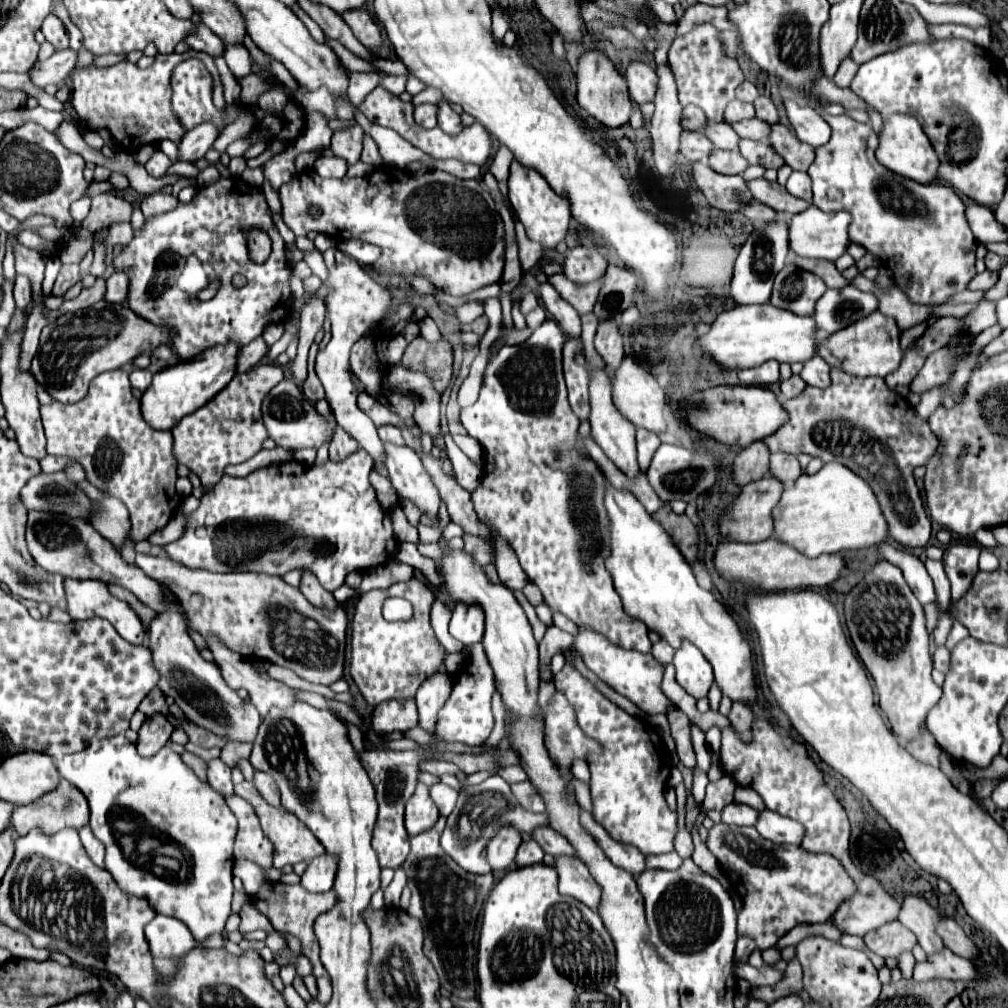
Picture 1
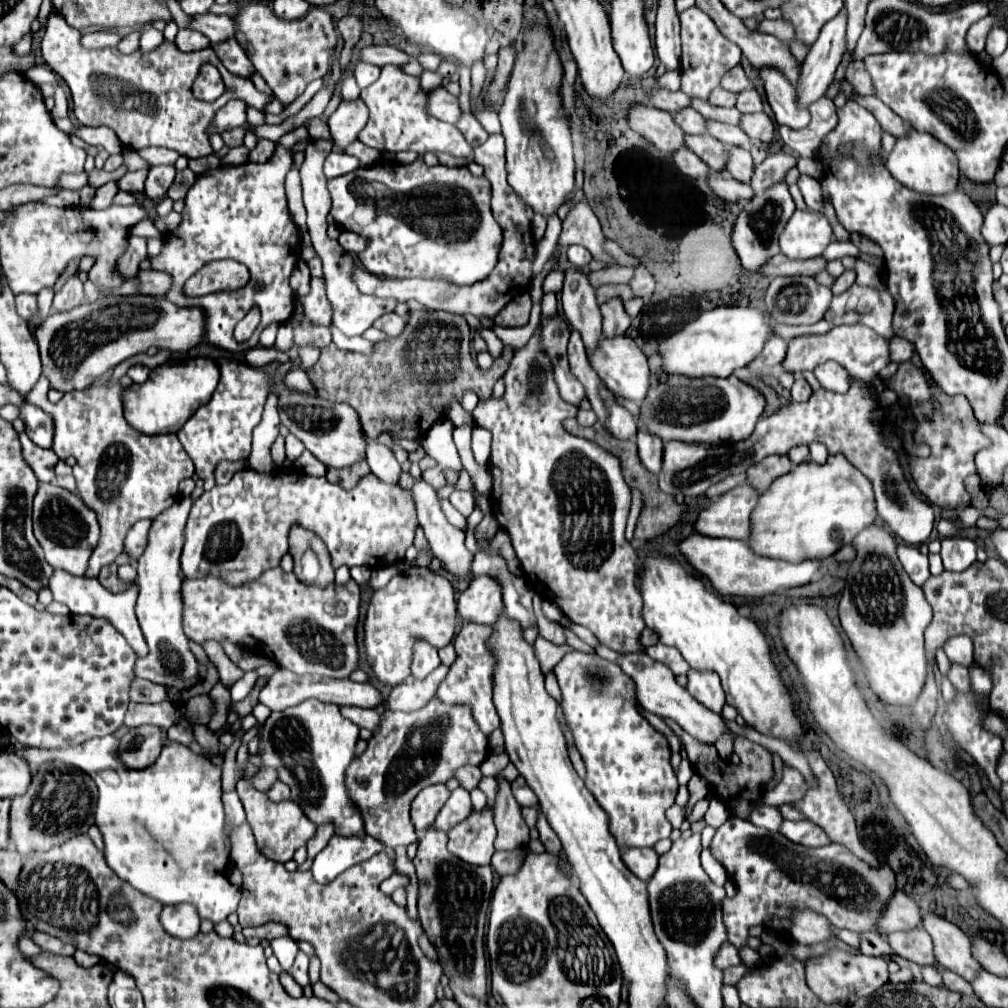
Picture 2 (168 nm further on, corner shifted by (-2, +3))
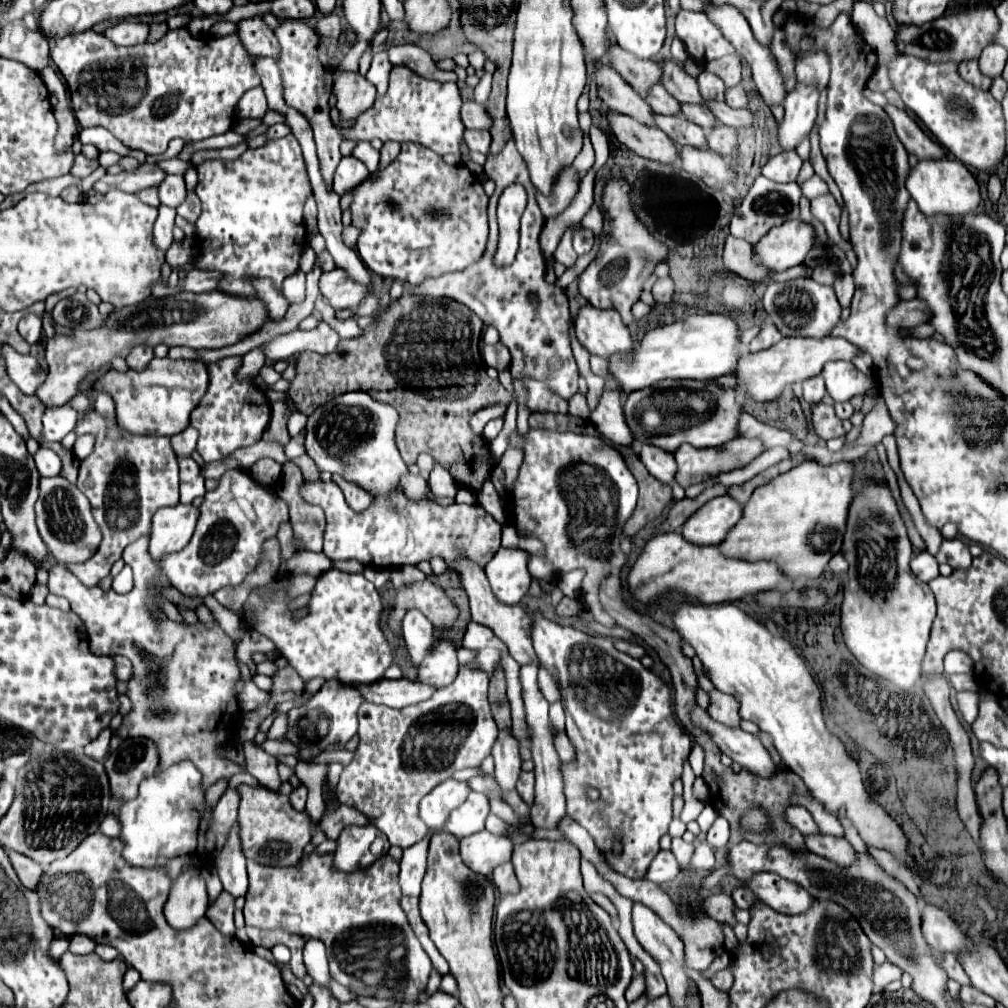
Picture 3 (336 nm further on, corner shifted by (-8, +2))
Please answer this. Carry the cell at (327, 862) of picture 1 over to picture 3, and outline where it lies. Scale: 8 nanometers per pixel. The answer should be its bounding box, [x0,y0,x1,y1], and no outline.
[333,823,383,871]

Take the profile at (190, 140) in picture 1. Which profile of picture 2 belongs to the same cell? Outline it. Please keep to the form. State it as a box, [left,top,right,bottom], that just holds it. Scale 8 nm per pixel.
[209,100,247,136]

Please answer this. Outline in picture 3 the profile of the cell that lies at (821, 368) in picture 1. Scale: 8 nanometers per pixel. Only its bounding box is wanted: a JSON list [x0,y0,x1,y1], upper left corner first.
[823,361,869,401]

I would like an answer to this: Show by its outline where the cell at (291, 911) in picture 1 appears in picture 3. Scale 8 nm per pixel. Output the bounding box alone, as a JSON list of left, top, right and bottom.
[243,853,433,1005]

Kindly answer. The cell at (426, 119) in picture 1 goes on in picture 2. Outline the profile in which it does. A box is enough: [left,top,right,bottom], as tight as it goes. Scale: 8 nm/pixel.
[425,86,461,124]

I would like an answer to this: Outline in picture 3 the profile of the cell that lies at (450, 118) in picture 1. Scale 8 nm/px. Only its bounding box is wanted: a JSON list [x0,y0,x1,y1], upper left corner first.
[465,131,491,155]

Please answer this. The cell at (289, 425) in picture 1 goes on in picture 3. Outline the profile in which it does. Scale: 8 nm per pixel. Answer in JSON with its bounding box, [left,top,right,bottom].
[305,391,409,497]

